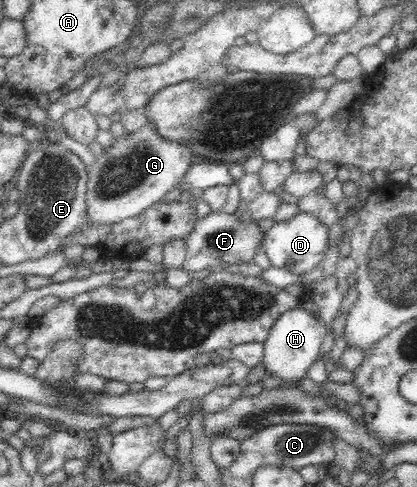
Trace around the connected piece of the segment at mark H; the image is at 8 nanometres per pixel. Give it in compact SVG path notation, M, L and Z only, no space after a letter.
M297 306L288 309L274 322L264 340L265 354L262 363L267 373L283 380L283 386L306 380L307 371L320 356L326 334L327 326L319 313L312 313Z

